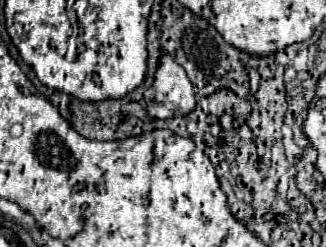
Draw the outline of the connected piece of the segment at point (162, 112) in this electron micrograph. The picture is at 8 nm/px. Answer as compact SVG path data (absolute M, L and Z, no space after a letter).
M169 54L159 56L155 80L143 96L147 102L147 114L151 118L187 116L197 108L191 80Z

